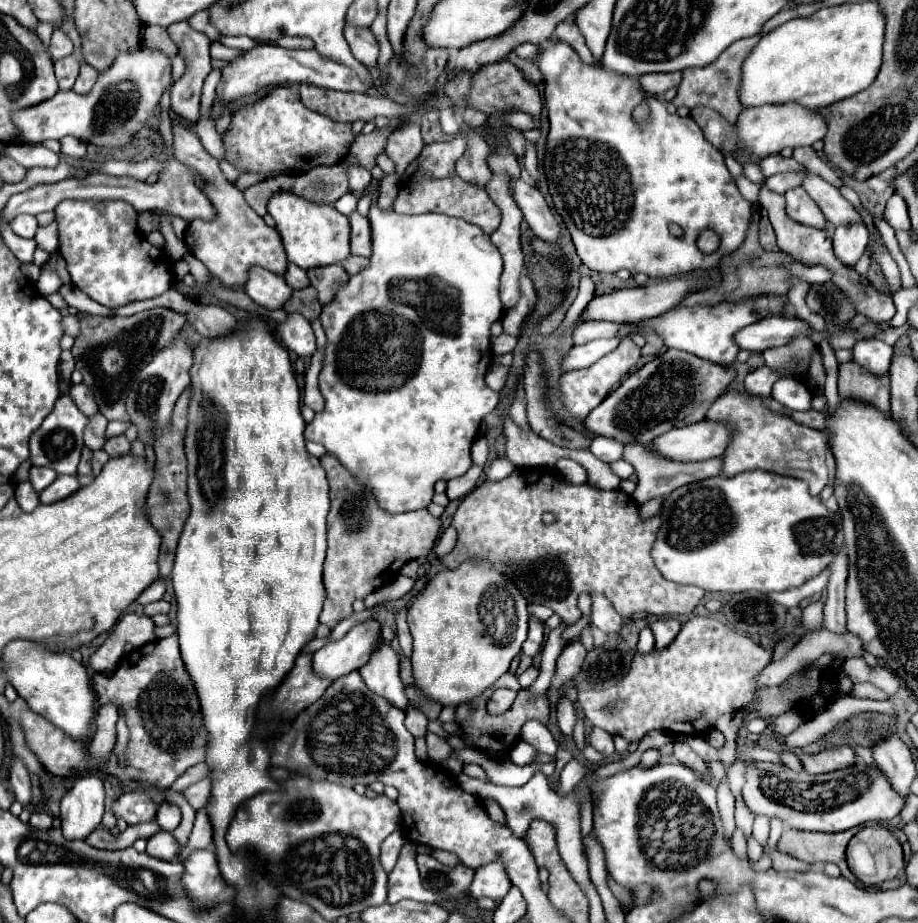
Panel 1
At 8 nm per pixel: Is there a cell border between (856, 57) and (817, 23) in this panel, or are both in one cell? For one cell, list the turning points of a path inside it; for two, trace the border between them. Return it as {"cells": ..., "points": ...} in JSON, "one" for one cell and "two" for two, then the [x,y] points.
{"cells":"one","points":[[838,45]]}

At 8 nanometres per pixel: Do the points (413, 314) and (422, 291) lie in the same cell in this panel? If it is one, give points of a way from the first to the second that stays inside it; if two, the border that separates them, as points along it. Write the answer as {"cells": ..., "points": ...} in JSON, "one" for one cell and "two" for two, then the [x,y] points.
{"cells":"one","points":[[418,320]]}

